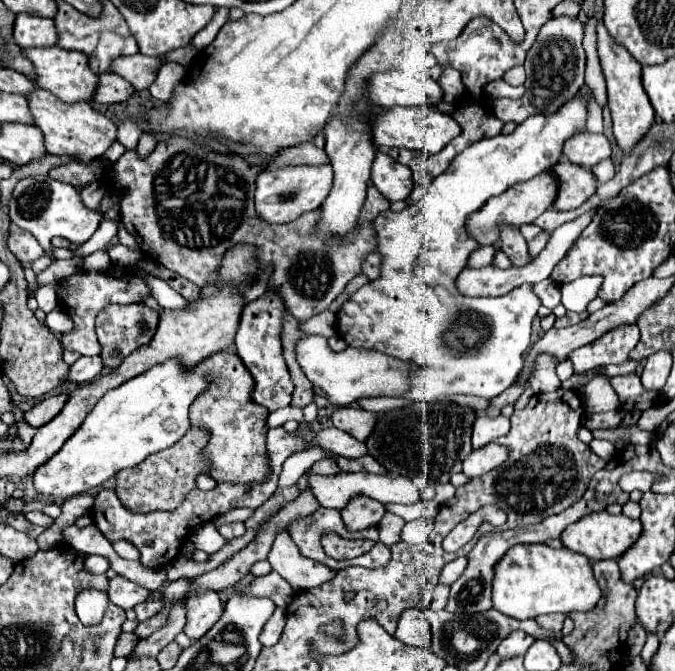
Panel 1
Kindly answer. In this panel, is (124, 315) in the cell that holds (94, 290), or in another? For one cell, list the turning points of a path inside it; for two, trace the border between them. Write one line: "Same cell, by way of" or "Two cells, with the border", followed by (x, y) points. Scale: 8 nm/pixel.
Two cells, with the border (99, 355), (101, 353), (101, 345), (95, 332), (97, 314), (100, 314), (101, 310), (113, 304), (144, 303)

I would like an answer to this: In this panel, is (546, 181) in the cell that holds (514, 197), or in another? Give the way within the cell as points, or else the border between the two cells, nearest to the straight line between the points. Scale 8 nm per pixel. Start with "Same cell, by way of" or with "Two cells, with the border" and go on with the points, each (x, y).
Same cell, by way of (516, 200)

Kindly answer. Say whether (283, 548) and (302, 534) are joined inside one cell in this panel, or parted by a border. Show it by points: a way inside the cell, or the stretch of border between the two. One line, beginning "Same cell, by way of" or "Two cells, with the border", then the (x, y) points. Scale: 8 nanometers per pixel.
Two cells, with the border (287, 529), (292, 541), (295, 542), (299, 552), (305, 558), (328, 566)

